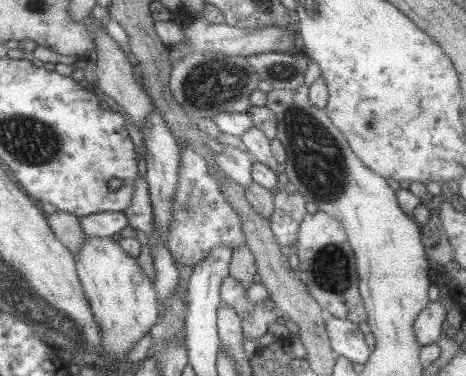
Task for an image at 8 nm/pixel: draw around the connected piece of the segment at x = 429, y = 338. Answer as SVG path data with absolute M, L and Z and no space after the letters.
M431 301L430 304L419 314L413 326L415 336L422 346L435 344L441 338L443 332L443 322L446 319L447 308L443 307L439 301Z

